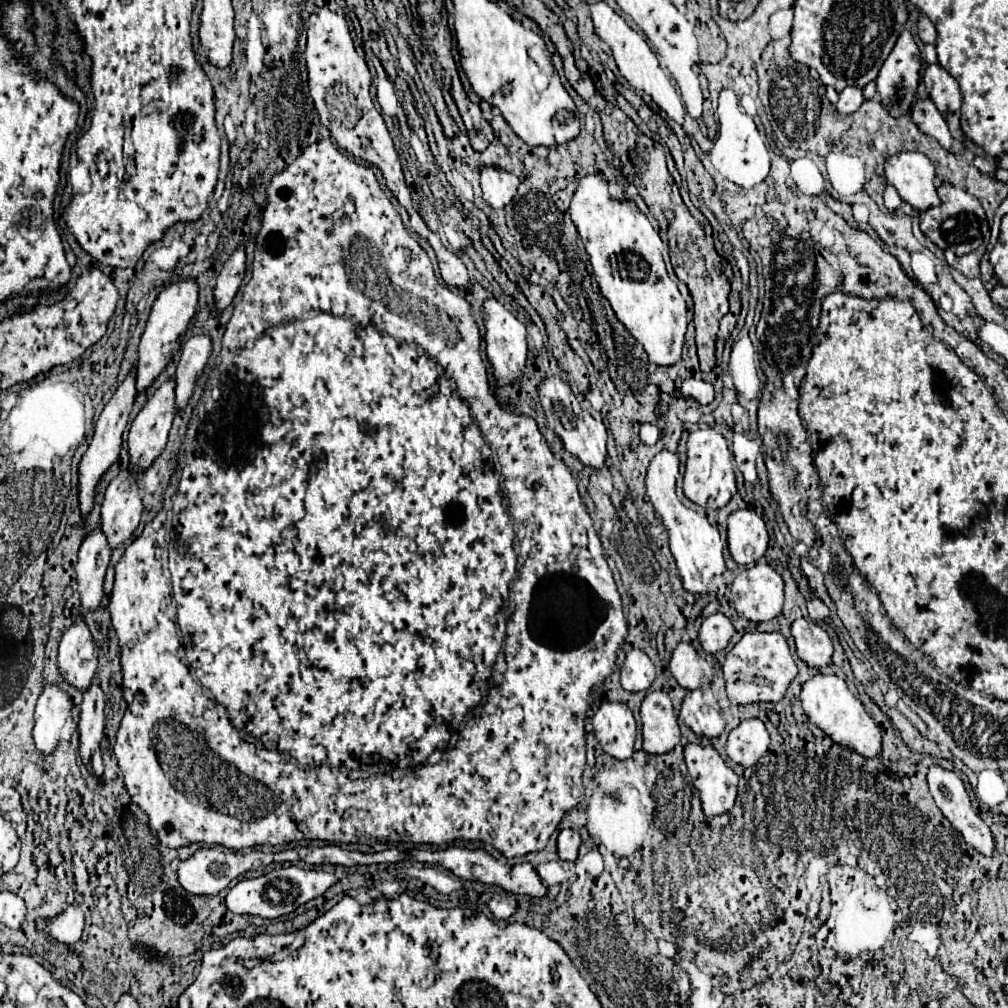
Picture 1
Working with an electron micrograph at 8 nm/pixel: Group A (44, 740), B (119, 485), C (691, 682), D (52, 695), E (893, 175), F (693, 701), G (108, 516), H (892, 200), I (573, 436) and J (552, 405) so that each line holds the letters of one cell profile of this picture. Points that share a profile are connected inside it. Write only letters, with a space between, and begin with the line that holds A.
A D
B G
C
E
F
H
I J

